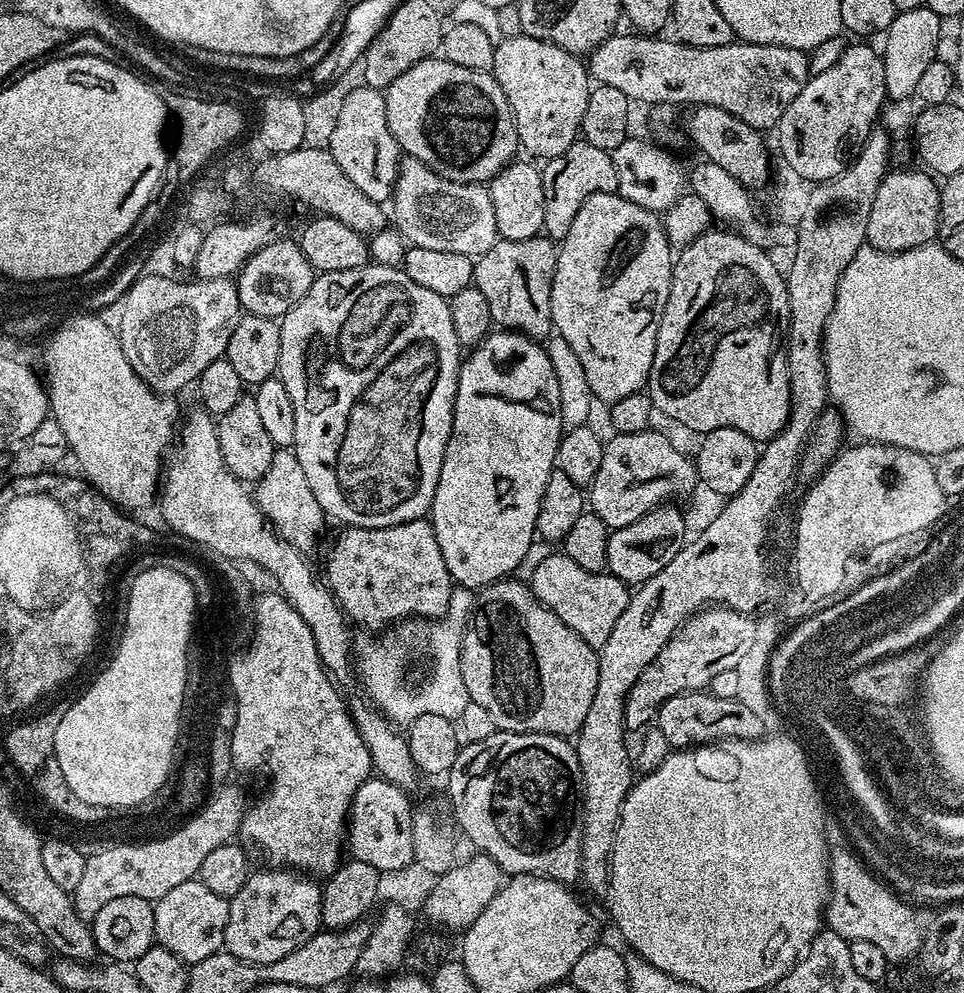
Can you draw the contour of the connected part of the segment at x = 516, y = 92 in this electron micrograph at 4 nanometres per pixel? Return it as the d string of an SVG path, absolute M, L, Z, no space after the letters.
M526 35L502 39L495 45L491 74L506 94L523 151L551 158L576 143L590 91L589 69L580 60L579 55Z

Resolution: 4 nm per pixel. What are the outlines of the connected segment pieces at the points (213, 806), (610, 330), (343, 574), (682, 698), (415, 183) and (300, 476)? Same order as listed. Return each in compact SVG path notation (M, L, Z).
M226 786L217 793L211 793L203 807L192 812L168 835L139 842L121 842L113 848L104 848L93 856L89 855L82 878L70 893L78 918L85 922L92 921L98 910L102 910L106 902L114 902L114 898L133 896L155 902L170 894L174 886L197 879L206 854L210 854L210 850L218 850L218 846L229 843L239 833L240 819L245 811L246 803L240 797L239 790Z
M599 192L590 194L586 202L582 202L582 210L574 218L574 226L570 226L570 234L559 241L556 253L556 269L552 279L552 327L562 338L570 344L570 349L582 362L582 369L586 372L586 379L593 397L607 402L626 398L626 394L641 391L648 383L648 375L654 362L654 350L658 338L658 326L662 322L662 314L666 310L666 298L670 298L670 282L672 281L672 266L674 263L674 249L668 241L664 229L663 219L655 211L644 209L617 195L616 192Z
M427 519L385 528L348 526L340 531L344 532L337 534L325 558L322 576L341 612L353 625L384 630L412 618L408 616L439 618L447 613L454 581Z
M709 690L683 692L661 706L654 721L672 750L715 744L722 740L758 740L765 735L765 717L736 700L718 698Z
M411 158L400 161L390 207L396 215L395 227L413 248L446 250L446 254L466 254L479 258L498 239L494 202L485 185L450 182L434 174L430 166Z
M277 448L270 466L264 471L264 477L255 481L254 488L256 505L276 535L299 550L307 550L323 530L326 517L322 506L318 506L318 498L314 498L314 490L310 490L310 482L306 482L306 473L295 451L292 448Z

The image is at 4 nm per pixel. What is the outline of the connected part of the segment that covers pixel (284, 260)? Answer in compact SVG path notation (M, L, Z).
M295 239L275 240L255 252L235 277L240 307L250 316L283 318L306 294L306 290L310 290L313 279L314 270L310 262L306 262L306 254L302 254L299 243Z

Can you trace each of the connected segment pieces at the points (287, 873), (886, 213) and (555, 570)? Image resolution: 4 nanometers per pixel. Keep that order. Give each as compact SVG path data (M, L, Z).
M260 870L253 871L248 881L231 896L228 902L226 918L226 934L223 951L234 954L234 958L244 960L247 964L269 964L278 962L278 958L286 958L290 950L298 950L302 942L306 942L321 931L320 893L321 885L315 879L295 870Z
M890 170L882 178L878 194L874 194L874 206L870 206L867 243L871 247L883 252L905 252L923 244L931 244L937 239L941 185L927 171L919 171Z
M553 554L546 558L530 581L530 587L541 603L574 630L582 642L599 650L606 646L606 638L610 638L610 630L614 630L614 622L618 622L622 610L626 610L630 595L629 585L623 584L617 576L607 571L591 572L582 570L578 562L570 562L563 554Z

